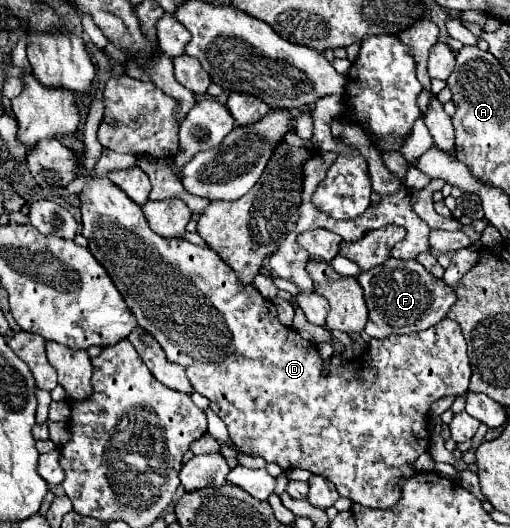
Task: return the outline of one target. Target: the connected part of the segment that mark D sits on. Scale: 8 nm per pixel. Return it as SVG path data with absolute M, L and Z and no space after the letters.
M92 174L92 178L84 186L84 190L78 194L78 198L80 198L80 212L82 212L82 236L88 238L88 250L94 254L94 258L110 274L112 282L116 284L116 288L124 296L128 308L136 316L138 326L146 328L158 340L158 344L166 352L168 362L176 362L176 364L184 366L192 388L198 390L202 396L206 396L214 404L214 408L218 410L218 416L222 418L222 422L228 428L232 444L242 454L260 456L266 462L278 464L284 472L288 472L292 468L302 468L302 470L308 470L312 474L328 476L328 480L332 480L336 484L336 490L338 490L340 496L344 496L344 498L348 498L348 500L352 500L360 506L366 506L366 508L390 508L392 504L398 502L400 480L412 478L416 474L412 464L422 454L422 432L424 432L424 450L428 450L430 430L426 430L426 428L428 428L428 420L430 420L430 416L428 416L430 404L444 398L444 396L450 396L450 394L468 392L470 360L468 360L468 354L466 354L466 340L464 340L464 336L458 328L458 322L444 318L436 326L428 328L426 332L418 332L418 334L410 334L410 336L388 336L384 340L372 338L368 342L366 352L356 356L356 368L354 368L354 360L350 360L350 364L346 362L344 366L332 366L330 362L320 358L316 346L310 340L304 340L298 332L280 324L276 308L270 300L262 298L262 294L256 288L242 288L242 284L238 284L238 280L234 280L234 272L230 272L230 268L226 268L226 264L222 264L222 260L218 260L216 252L212 252L210 248L194 246L194 244L180 240L180 238L162 238L162 236L154 234L150 230L148 222L146 222L142 208L138 204L134 204L106 176L94 176Z

